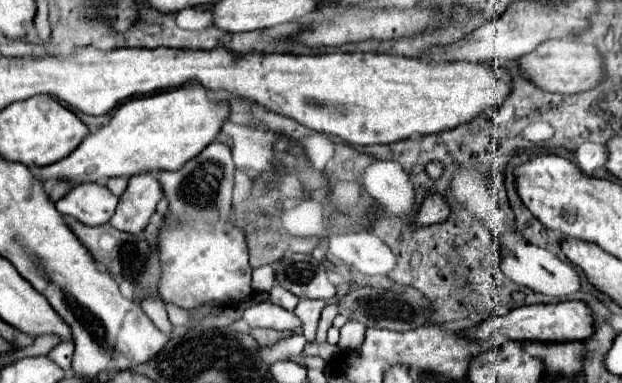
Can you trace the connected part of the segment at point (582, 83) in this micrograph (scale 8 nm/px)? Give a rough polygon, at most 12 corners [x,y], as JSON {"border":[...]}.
{"border":[[571,39],[537,45],[519,73],[551,93],[603,81],[603,57]]}

